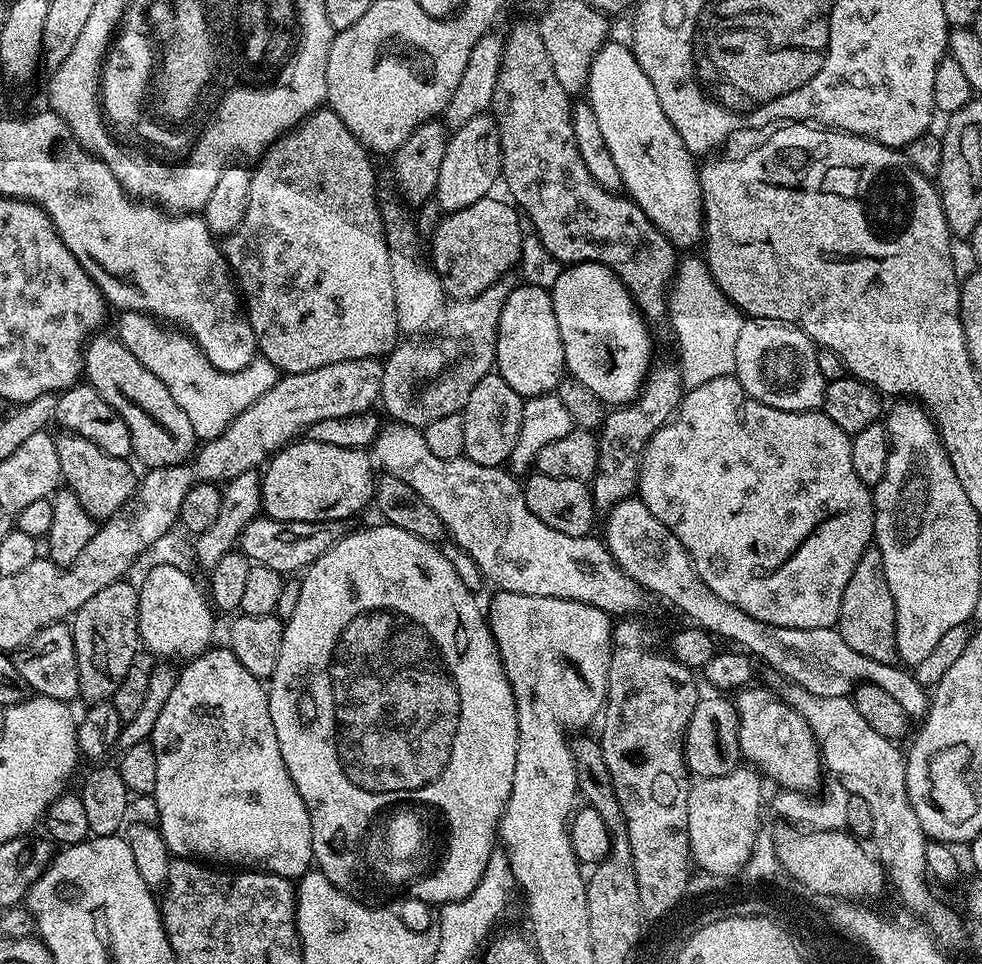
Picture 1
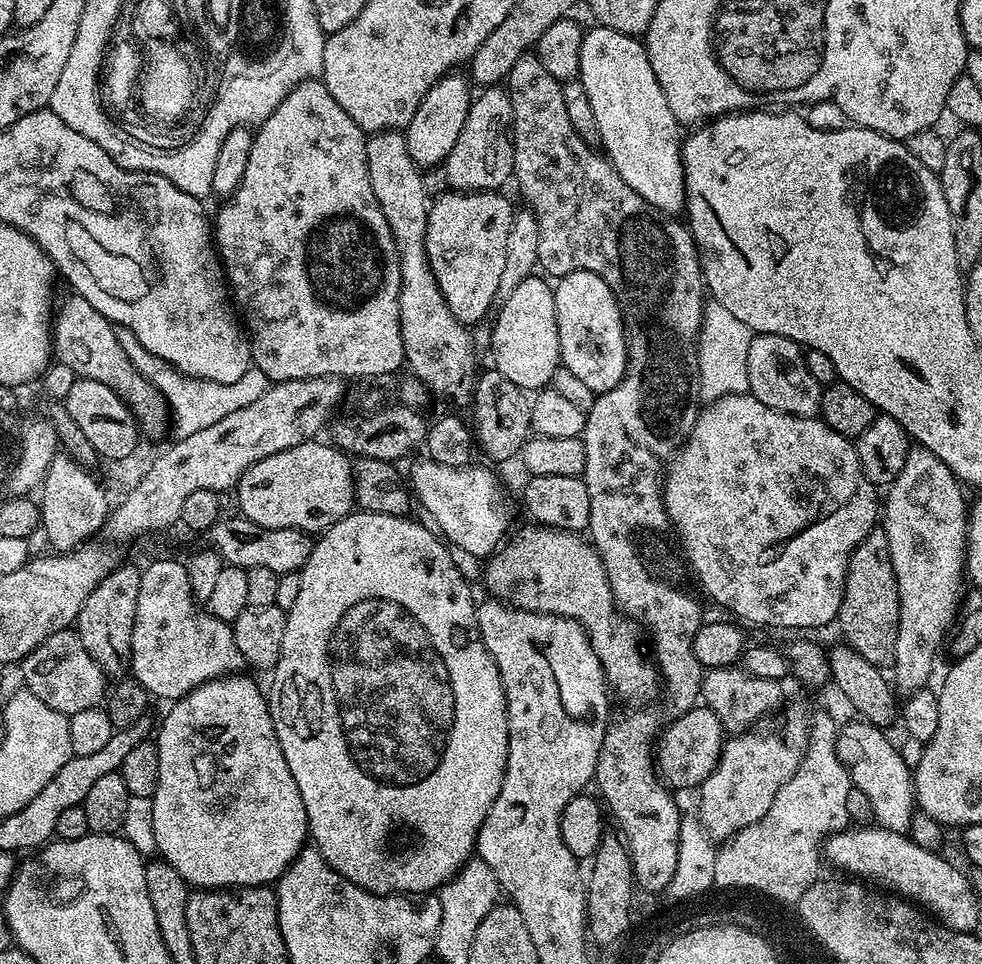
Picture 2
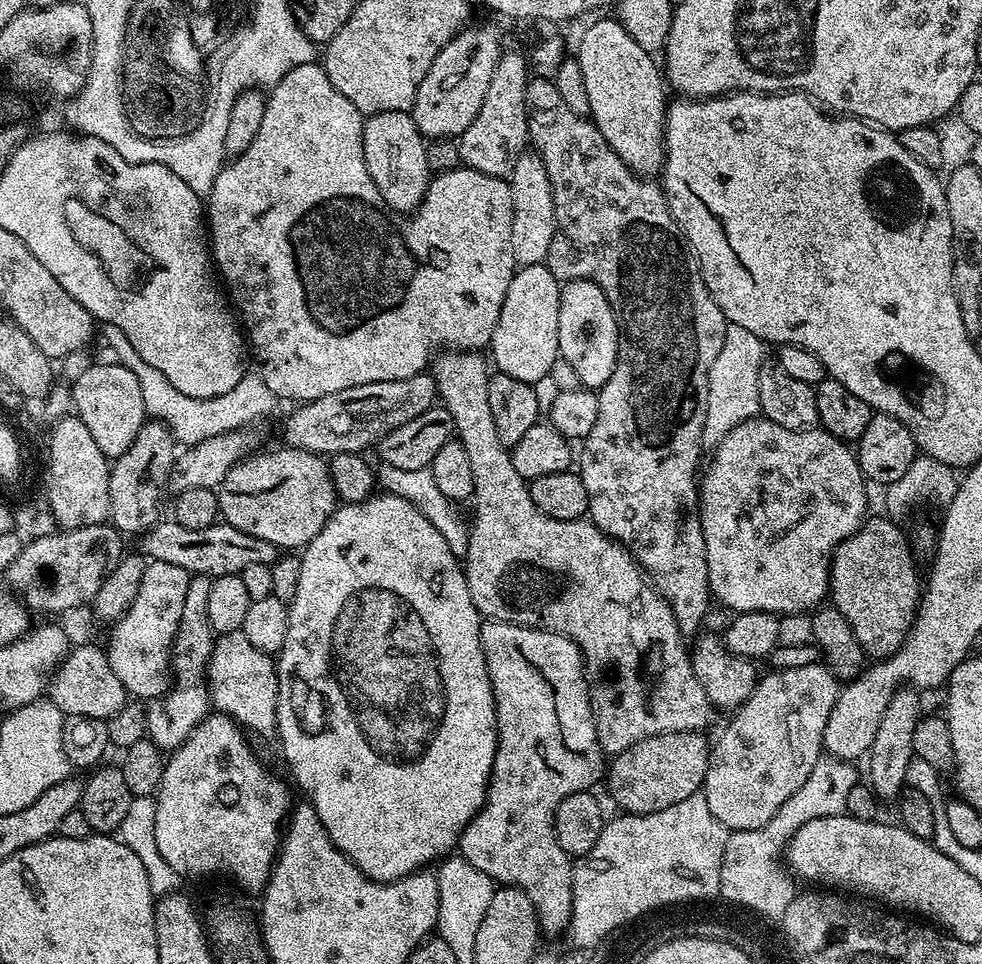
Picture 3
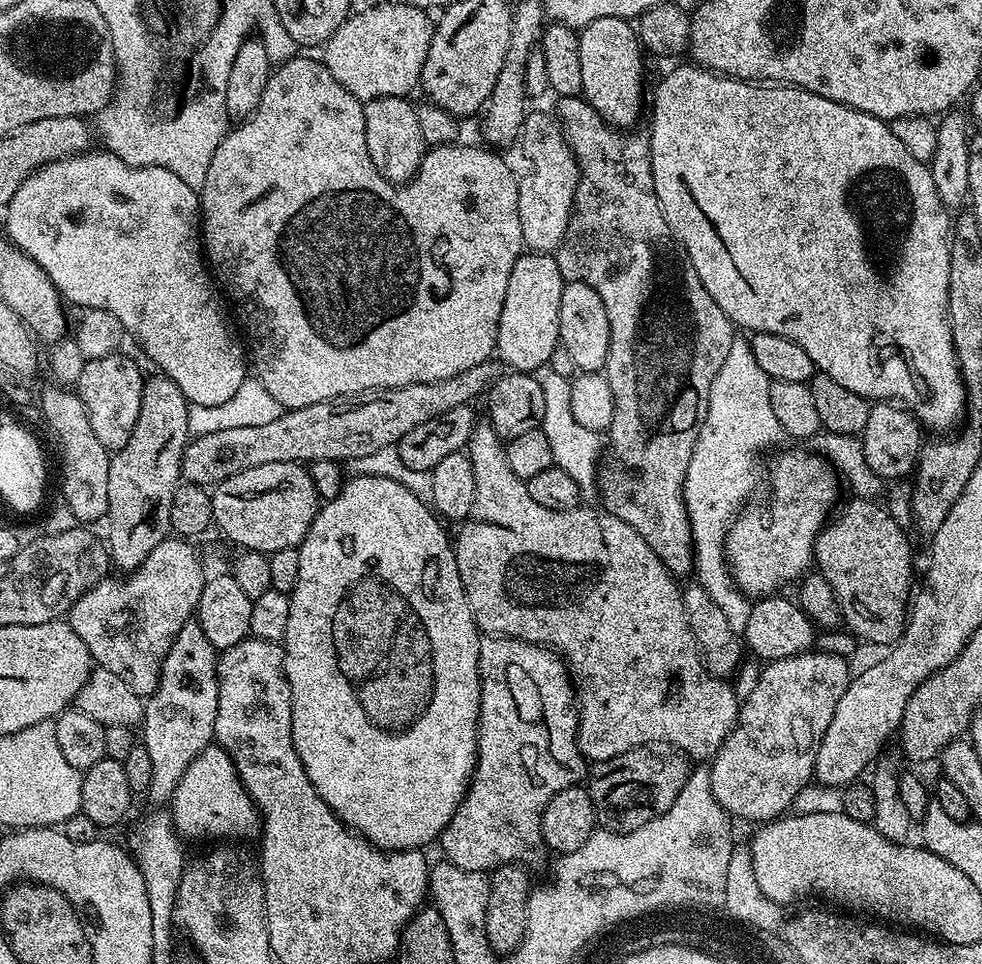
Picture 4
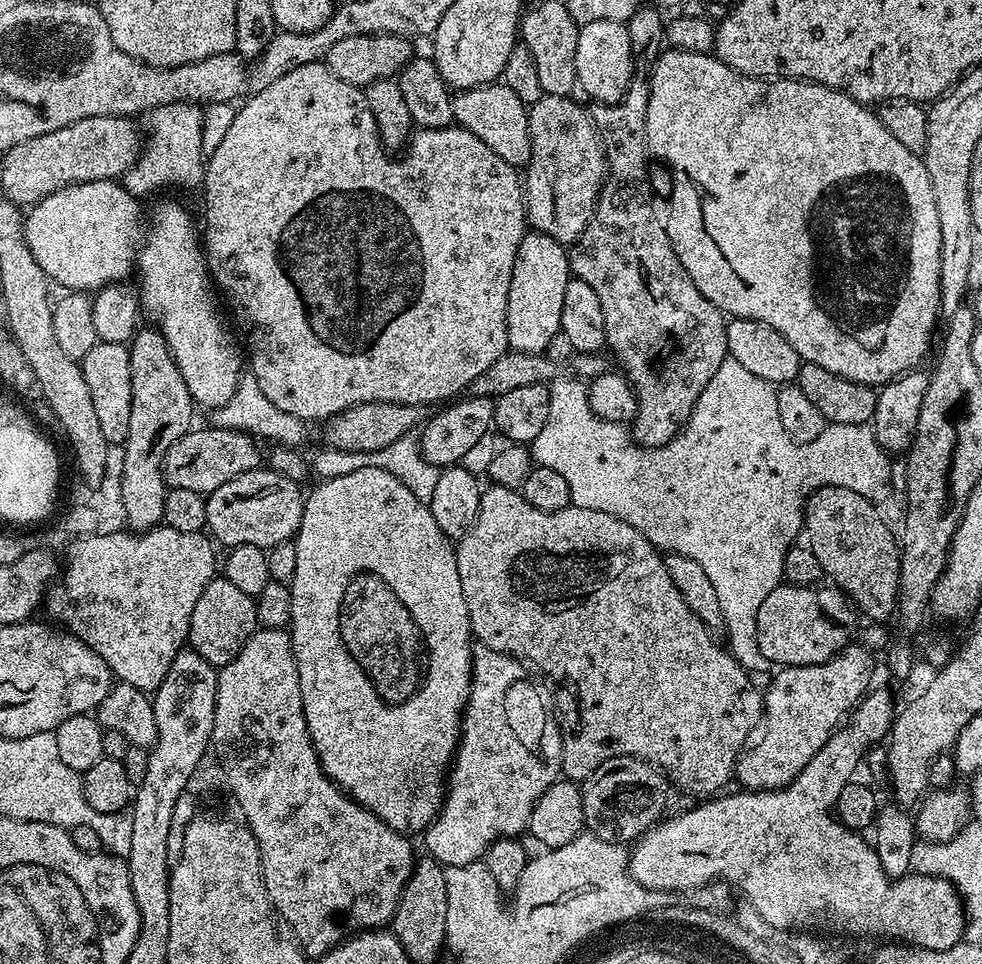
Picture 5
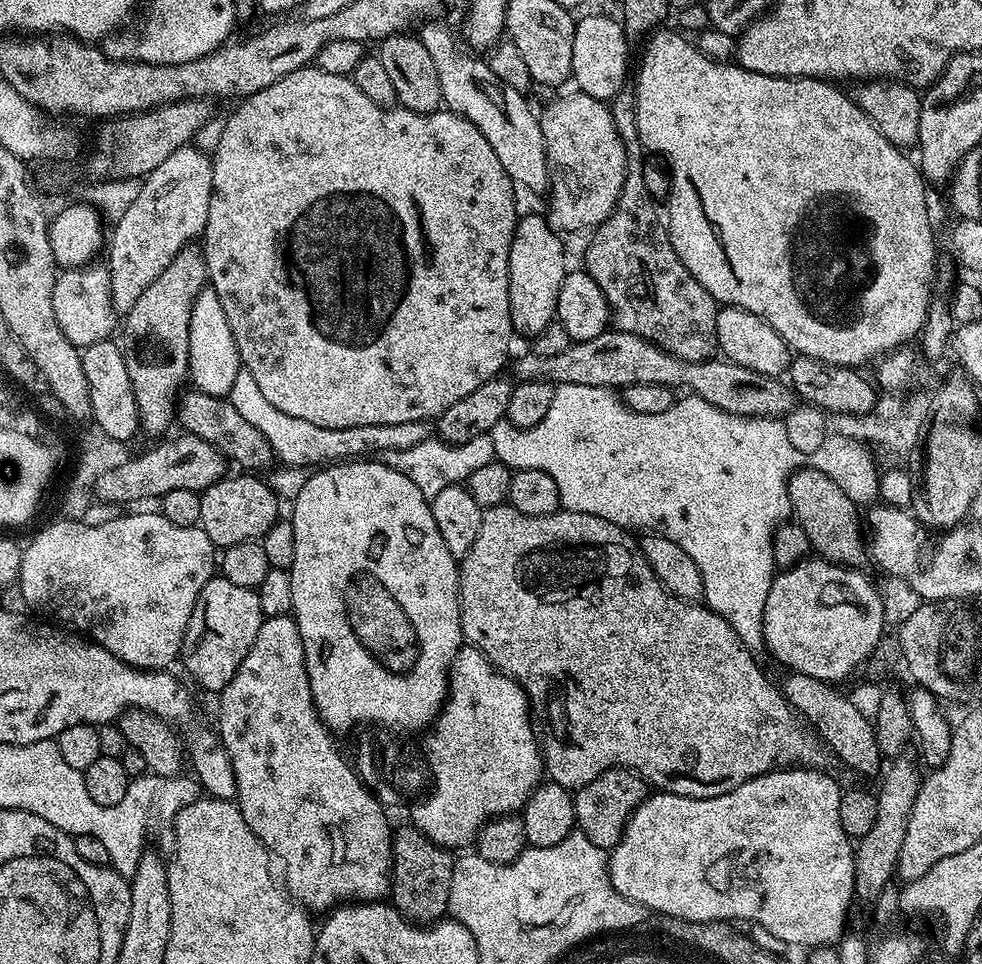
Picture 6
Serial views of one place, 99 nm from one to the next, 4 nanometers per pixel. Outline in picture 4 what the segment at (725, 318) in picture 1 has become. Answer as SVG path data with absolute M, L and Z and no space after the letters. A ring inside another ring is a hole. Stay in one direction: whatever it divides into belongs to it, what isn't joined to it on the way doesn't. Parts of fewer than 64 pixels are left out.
M733 339L730 354L722 362L722 370L710 386L710 398L706 418L694 454L684 479L684 501L692 527L692 551L694 576L710 594L712 601L726 613L730 630L743 634L750 619L753 601L740 591L730 575L728 557L724 554L724 542L733 520L753 499L752 491L766 476L766 460L760 455L775 444L785 443L786 437L778 418L770 406L770 386L766 370L754 362L754 350L747 339Z

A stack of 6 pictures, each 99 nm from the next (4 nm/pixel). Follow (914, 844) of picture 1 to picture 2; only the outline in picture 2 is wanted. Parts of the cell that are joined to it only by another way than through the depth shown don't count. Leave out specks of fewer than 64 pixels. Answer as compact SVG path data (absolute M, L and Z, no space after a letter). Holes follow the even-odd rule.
M855 722L839 729L836 740L837 756L848 768L851 787L862 790L870 798L873 821L891 832L907 833L916 804L914 776L910 764L900 757L900 752L884 737L881 729L867 722Z

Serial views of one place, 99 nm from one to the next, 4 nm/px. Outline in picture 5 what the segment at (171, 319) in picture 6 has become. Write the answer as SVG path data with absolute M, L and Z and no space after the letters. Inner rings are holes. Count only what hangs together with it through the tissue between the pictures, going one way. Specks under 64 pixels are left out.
M141 327L130 341L130 430L123 442L125 462L121 498L126 506L127 527L139 534L155 528L164 519L164 459L168 448L193 427L194 401L164 335L155 327Z

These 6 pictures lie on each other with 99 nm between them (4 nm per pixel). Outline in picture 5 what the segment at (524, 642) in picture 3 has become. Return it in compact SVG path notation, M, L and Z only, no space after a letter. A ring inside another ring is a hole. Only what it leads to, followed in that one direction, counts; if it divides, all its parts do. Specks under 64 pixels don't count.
M476 642L472 645L472 689L468 695L468 704L464 708L464 718L460 729L460 743L456 746L456 754L450 765L450 775L446 780L446 795L444 803L440 806L440 812L436 819L424 829L422 839L428 847L427 855L445 866L466 866L475 864L483 857L484 851L491 846L495 840L502 836L513 838L521 835L527 829L530 822L530 814L534 810L534 802L546 794L546 790L561 775L560 759L562 758L562 738L560 737L560 726L556 723L556 713L550 703L550 696L543 692L534 681L528 677L529 669L514 656L508 656L498 650L490 650L490 646Z

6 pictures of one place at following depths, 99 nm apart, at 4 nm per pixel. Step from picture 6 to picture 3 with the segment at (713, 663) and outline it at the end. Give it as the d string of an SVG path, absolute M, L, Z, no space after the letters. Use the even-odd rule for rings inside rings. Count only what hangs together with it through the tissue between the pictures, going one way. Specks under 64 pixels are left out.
M452 350L447 353L449 356L435 357L434 363L430 368L430 375L436 384L436 395L439 403L450 414L450 418L456 423L455 439L462 442L462 447L466 449L466 454L470 461L470 471L474 474L474 490L472 496L476 500L476 517L470 520L468 529L468 549L462 558L462 567L464 577L470 586L470 598L474 606L480 611L481 617L490 620L501 620L511 624L521 624L527 628L541 628L557 632L563 636L569 636L571 640L580 648L580 655L584 658L587 675L590 677L590 688L616 688L618 692L624 694L612 694L608 702L602 702L602 708L595 708L594 715L596 718L596 733L600 749L606 754L615 754L624 752L628 748L633 748L638 742L642 742L651 736L658 734L670 734L671 732L698 732L707 729L707 724L711 722L714 709L712 703L706 698L706 690L702 690L702 682L694 674L692 657L690 655L689 645L686 643L686 637L680 631L678 622L672 613L672 607L665 602L663 596L652 587L646 579L645 573L639 564L636 563L636 557L624 547L618 540L611 540L609 536L604 535L604 531L597 524L592 523L591 519L582 520L559 520L550 518L534 506L534 498L530 498L528 493L529 481L524 480L514 470L511 451L498 438L498 429L494 426L494 414L490 414L490 390L488 381L490 379L490 364L487 359L484 360L479 351L476 350Z

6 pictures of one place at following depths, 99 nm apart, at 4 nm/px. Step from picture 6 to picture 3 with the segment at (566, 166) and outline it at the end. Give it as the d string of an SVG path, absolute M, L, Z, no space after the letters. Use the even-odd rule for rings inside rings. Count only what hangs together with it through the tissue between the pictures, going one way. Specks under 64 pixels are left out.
M526 150L518 158L510 174L510 183L512 186L510 244L514 246L514 258L520 266L543 264L547 261L550 242L556 233L556 207L546 166L535 151Z

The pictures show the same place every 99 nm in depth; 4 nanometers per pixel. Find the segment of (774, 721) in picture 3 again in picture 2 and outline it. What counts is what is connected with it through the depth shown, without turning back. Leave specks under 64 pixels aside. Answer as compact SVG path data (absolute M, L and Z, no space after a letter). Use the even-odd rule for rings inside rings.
M786 708L780 732L757 727L725 739L716 769L698 789L698 819L713 841L727 842L744 827L758 823L779 788L798 770L807 746L809 717L796 708Z

